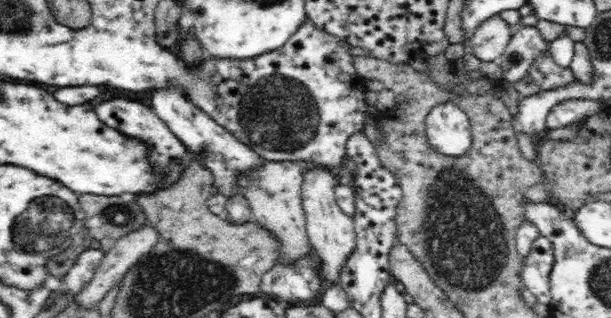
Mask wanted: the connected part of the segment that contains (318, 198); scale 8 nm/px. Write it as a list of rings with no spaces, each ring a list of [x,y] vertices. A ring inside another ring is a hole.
[[[313,166],[304,174],[302,184],[302,208],[306,215],[306,231],[313,253],[322,261],[322,276],[327,278],[327,285],[340,285],[340,275],[345,260],[355,250],[354,218],[339,209],[334,194],[338,184],[335,172]]]

